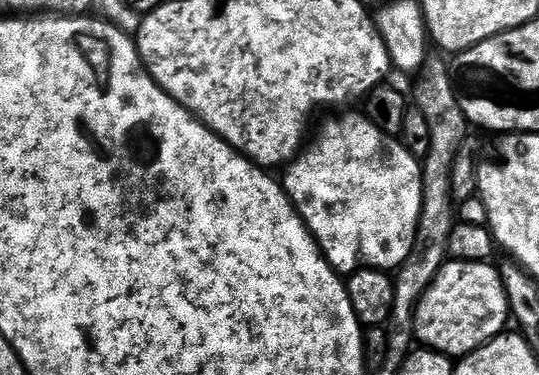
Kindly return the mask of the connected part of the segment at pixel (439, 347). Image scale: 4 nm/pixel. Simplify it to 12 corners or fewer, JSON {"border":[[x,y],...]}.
{"border":[[487,261],[444,263],[415,307],[415,339],[462,357],[504,334]]}

